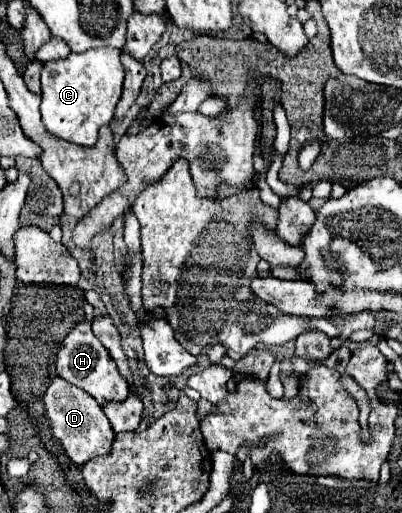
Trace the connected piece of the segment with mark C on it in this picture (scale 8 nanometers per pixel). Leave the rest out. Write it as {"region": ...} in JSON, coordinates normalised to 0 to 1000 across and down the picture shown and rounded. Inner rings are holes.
{"region":[[[229,94],[204,105],[169,105],[154,117],[114,121],[104,136],[104,238],[114,250],[174,277],[234,285],[249,246],[274,242],[308,164],[299,97]]]}

